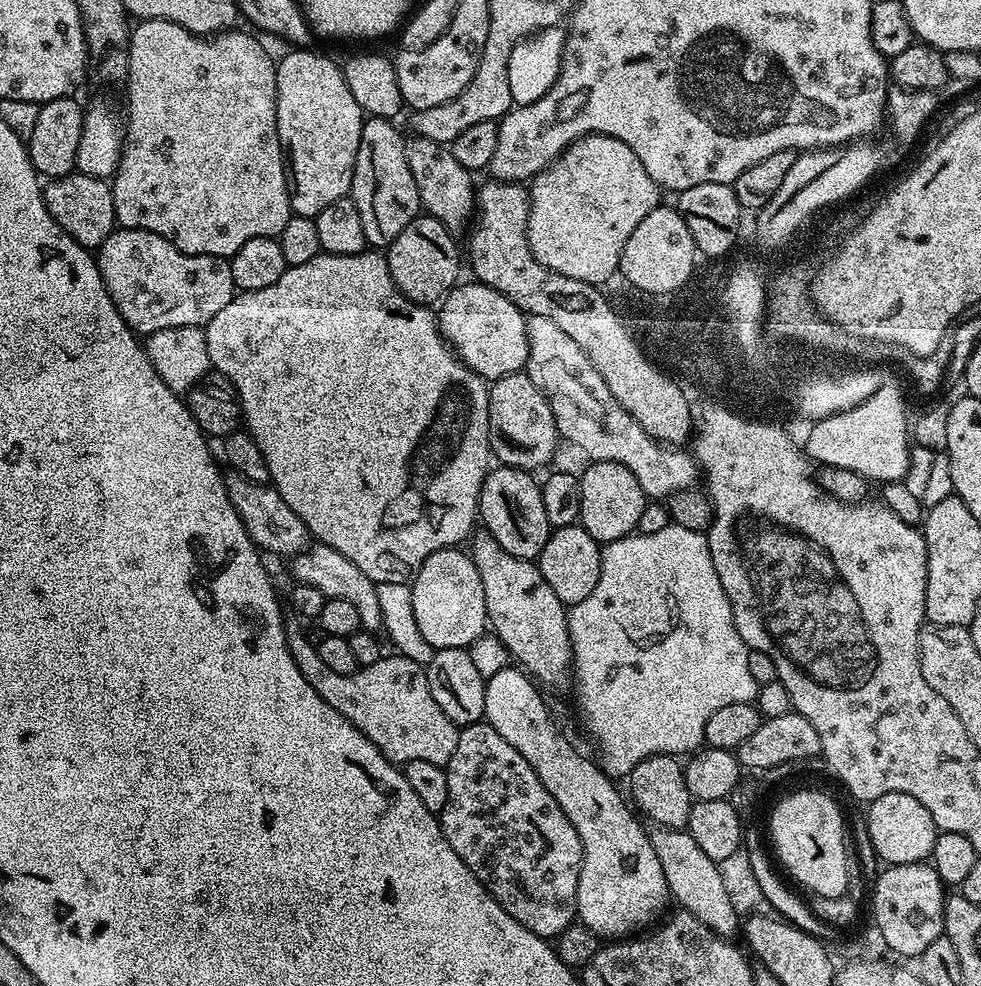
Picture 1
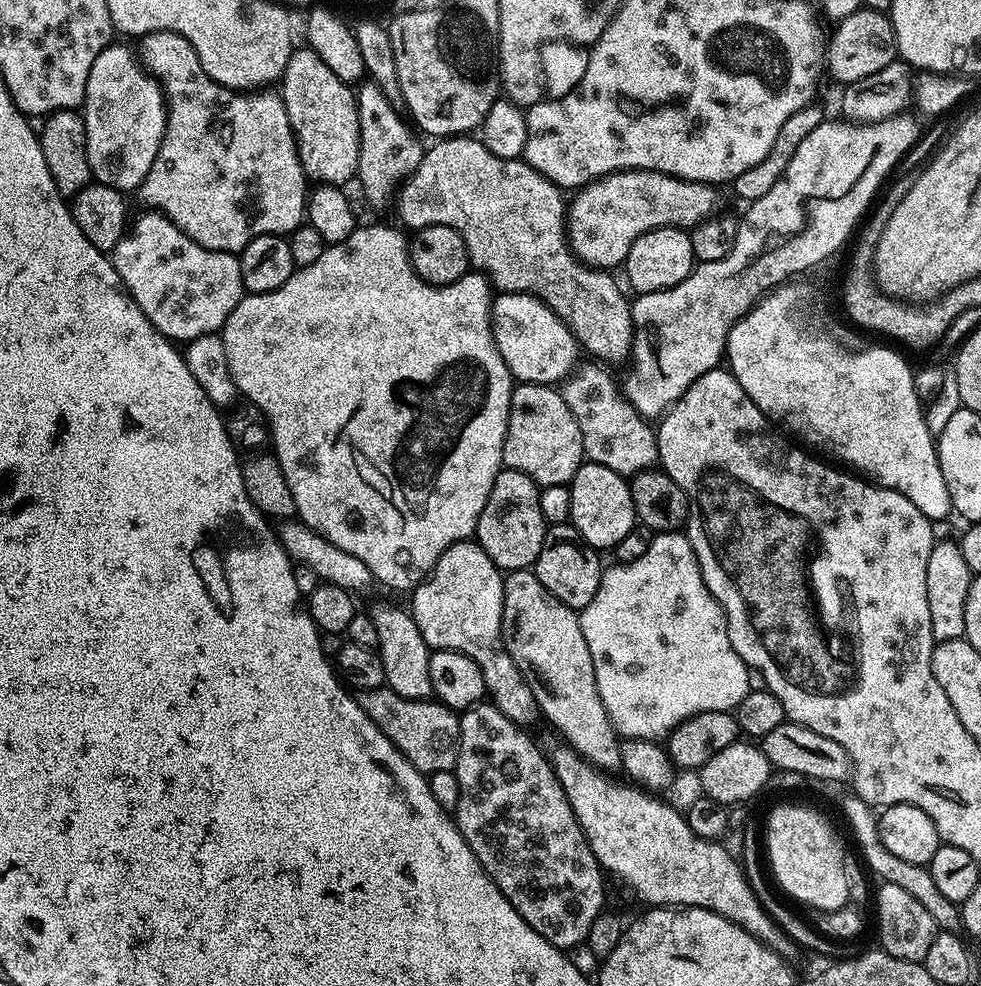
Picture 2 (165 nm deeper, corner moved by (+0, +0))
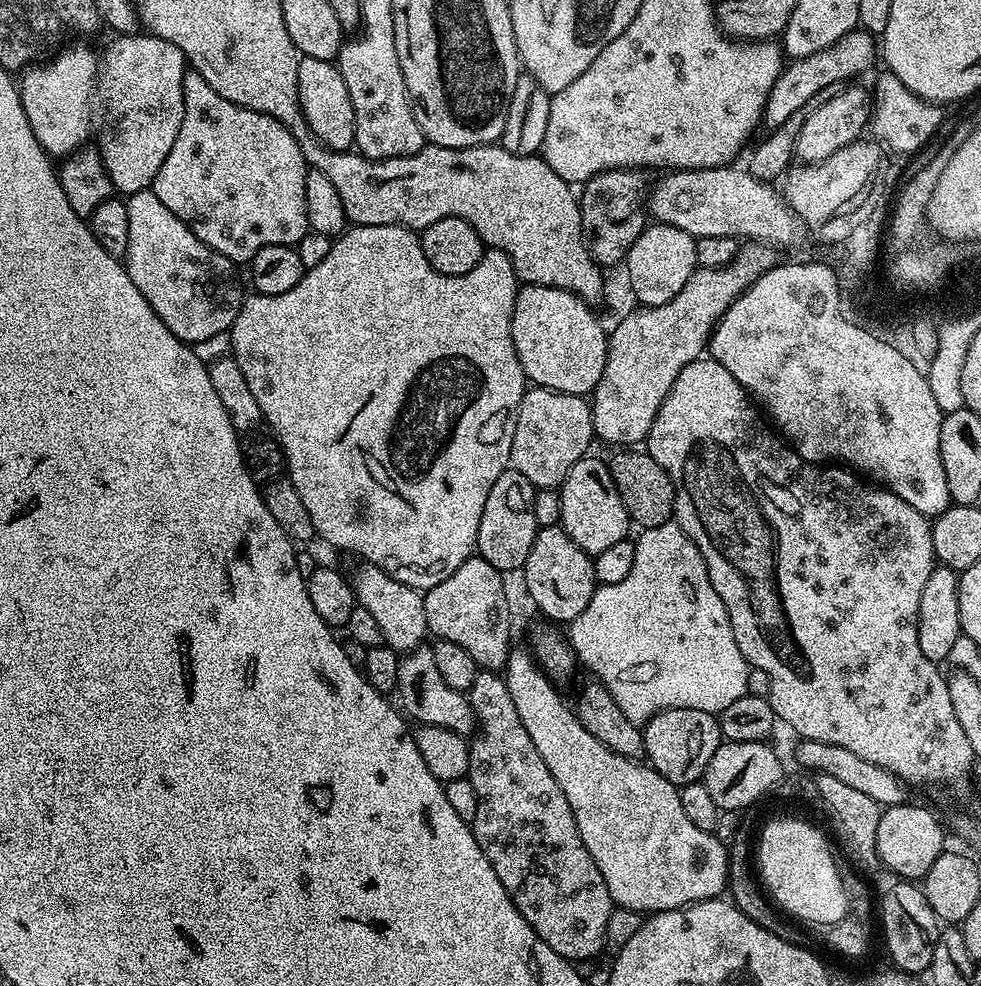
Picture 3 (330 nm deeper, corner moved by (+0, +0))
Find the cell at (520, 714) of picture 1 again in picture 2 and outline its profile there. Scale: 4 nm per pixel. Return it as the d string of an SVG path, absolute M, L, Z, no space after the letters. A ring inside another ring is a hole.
M475 539L460 540L447 548L428 573L428 579L416 585L411 596L412 617L429 649L461 652L474 658L482 670L487 699L495 708L521 726L538 720L541 713L534 692L500 639L504 597L502 569Z

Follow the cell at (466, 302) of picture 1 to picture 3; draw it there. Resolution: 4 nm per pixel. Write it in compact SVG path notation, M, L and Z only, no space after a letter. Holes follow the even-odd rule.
M524 284L517 291L512 341L525 377L533 385L587 397L596 390L608 357L608 334L589 305L574 292Z

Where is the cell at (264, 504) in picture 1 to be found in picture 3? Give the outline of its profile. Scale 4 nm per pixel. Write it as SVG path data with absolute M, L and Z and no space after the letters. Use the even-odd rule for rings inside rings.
M366 562L360 567L362 568L356 572L356 580L354 576L356 603L359 607L370 610L370 615L378 622L378 630L382 630L384 644L390 648L396 644L393 651L399 654L413 652L421 647L425 643L424 636L429 635L423 595L417 589L390 578L390 574L373 564Z

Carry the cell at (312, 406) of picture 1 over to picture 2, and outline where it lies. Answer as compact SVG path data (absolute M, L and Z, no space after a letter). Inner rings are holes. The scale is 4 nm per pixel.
M368 224L365 228L364 225L358 226L352 231L350 238L346 238L346 242L327 245L322 255L314 262L310 262L310 266L297 268L290 278L286 278L286 282L282 282L282 286L278 286L278 290L245 294L238 302L238 306L234 306L230 318L226 318L222 335L226 346L226 362L230 366L230 374L236 384L236 391L241 397L245 396L243 399L247 403L253 404L264 416L267 431L270 433L270 447L273 448L271 448L271 451L274 453L276 461L282 466L282 474L286 474L286 486L290 486L290 494L294 494L296 516L307 528L312 528L330 542L334 542L334 546L338 546L338 550L346 550L346 554L354 554L354 558L366 562L373 581L379 582L381 580L388 588L408 588L407 590L412 590L415 589L416 585L422 584L428 579L428 573L431 572L433 566L438 562L438 558L447 548L460 540L469 539L475 533L478 518L482 514L482 506L486 506L486 498L490 498L494 478L502 471L504 439L508 433L508 415L510 414L510 398L514 387L514 377L512 371L506 366L506 362L502 362L502 354L498 354L496 343L492 340L494 292L489 285L488 277L482 272L469 270L464 273L462 278L458 278L452 284L426 283L414 270L410 255L410 244L406 236L405 240L403 236L405 233L399 227L396 228L387 228L384 224Z

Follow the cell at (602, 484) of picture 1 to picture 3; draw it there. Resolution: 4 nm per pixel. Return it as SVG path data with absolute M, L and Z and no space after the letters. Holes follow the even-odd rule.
M595 454L583 456L574 462L558 491L562 502L559 527L584 552L595 554L607 550L614 546L614 542L629 535L628 511L616 489L611 467L607 463L603 464Z

